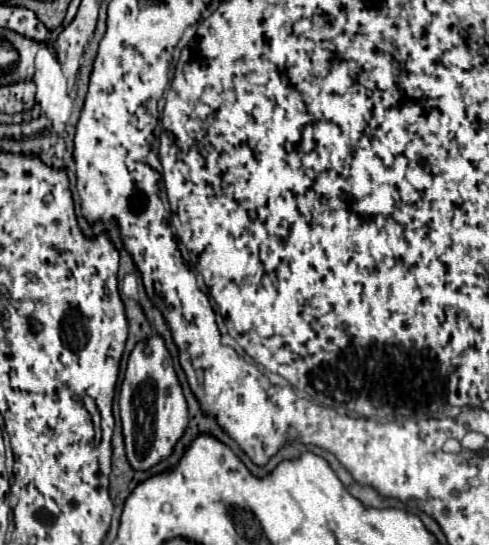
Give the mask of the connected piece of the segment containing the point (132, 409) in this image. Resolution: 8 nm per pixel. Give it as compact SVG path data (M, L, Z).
M152 335L148 341L140 341L128 359L120 391L120 417L124 429L126 457L134 471L148 471L166 457L170 457L174 445L188 427L186 399L172 367L172 357L164 347L160 335Z

